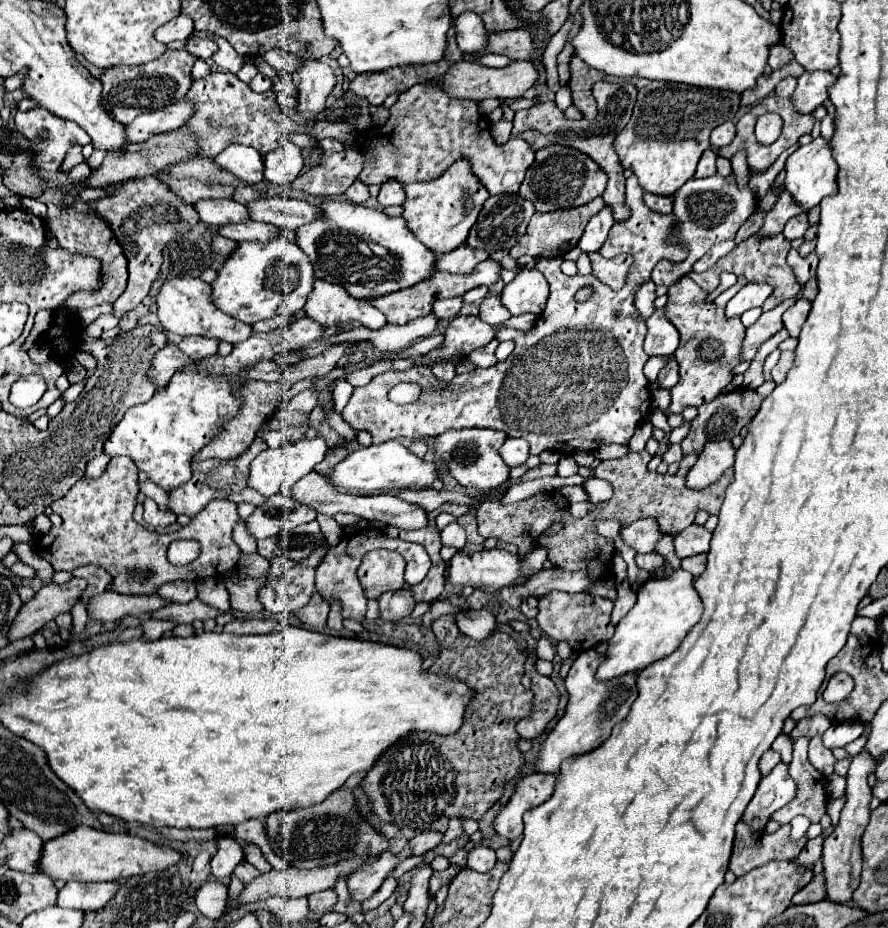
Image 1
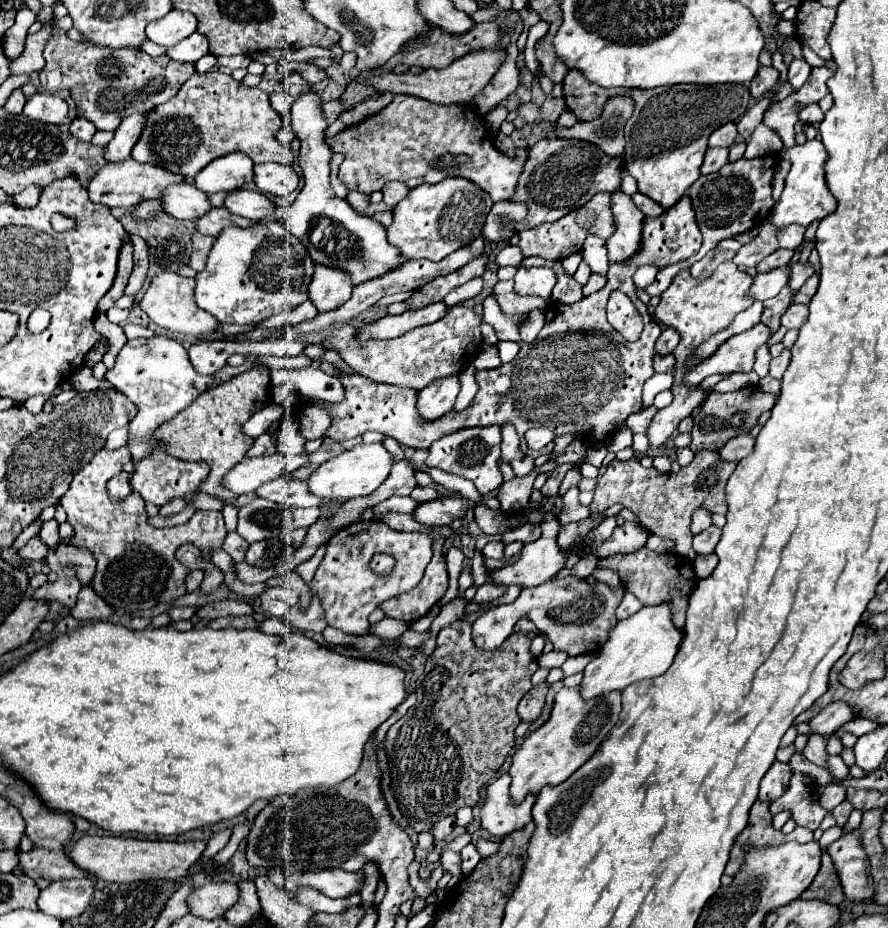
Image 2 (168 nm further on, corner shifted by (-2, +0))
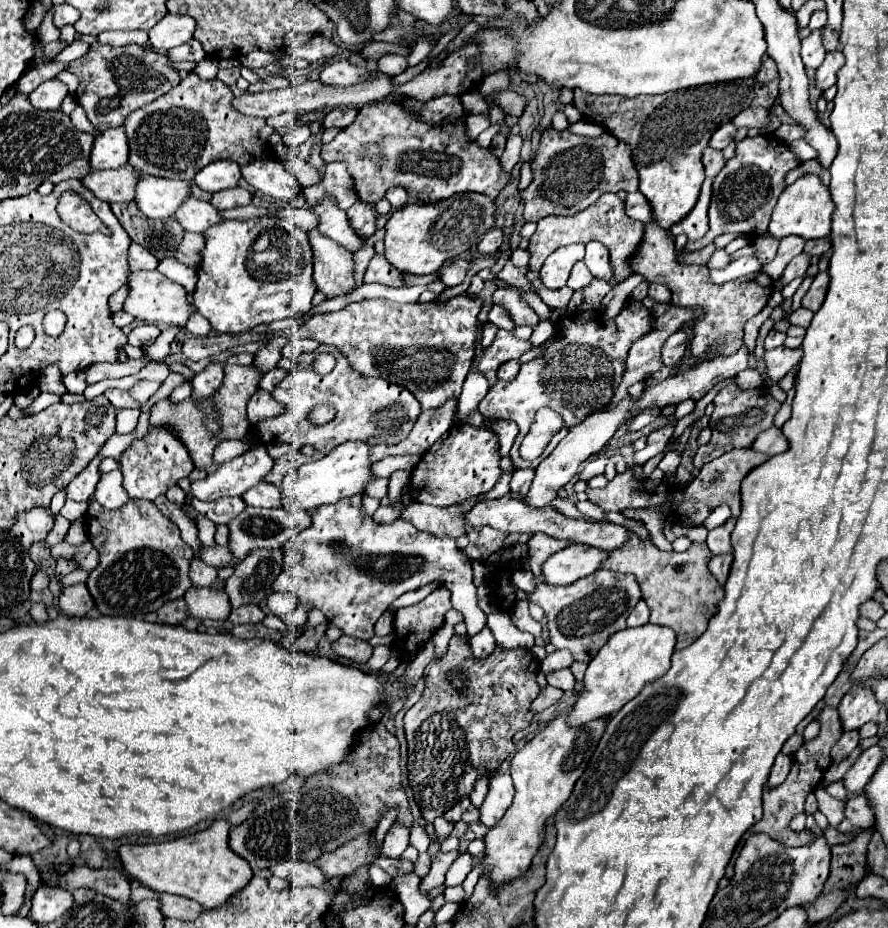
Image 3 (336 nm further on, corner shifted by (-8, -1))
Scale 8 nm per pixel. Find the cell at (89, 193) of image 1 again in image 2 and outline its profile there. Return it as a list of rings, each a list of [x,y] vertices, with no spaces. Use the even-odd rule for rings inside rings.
[[[135,159],[109,163],[103,169],[97,171],[97,177],[91,179],[87,191],[89,199],[95,203],[103,203],[107,207],[133,207],[143,199],[157,199],[169,185],[175,185],[177,181],[187,181],[179,173],[169,173],[167,169],[161,169],[157,165],[141,165]]]

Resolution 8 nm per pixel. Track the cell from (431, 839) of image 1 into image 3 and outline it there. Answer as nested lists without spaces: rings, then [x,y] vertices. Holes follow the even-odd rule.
[[[469,796],[467,798],[463,798],[463,802],[459,802],[459,806],[453,806],[451,810],[447,810],[447,814],[445,814],[445,818],[447,820],[451,820],[451,822],[459,822],[461,820],[461,814],[469,808]]]

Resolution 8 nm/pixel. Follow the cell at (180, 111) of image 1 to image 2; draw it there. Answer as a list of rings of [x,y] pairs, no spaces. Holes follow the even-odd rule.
[[[133,113],[121,121],[121,125],[115,129],[113,141],[107,145],[105,159],[107,161],[125,161],[131,157],[133,145],[137,143],[137,137],[141,137],[141,129],[145,129],[145,115]]]

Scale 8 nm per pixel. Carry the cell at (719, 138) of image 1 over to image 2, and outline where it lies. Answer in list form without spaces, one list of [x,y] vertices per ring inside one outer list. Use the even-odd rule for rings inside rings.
[[[725,123],[709,137],[709,147],[731,147],[735,139],[737,139],[735,123]]]

